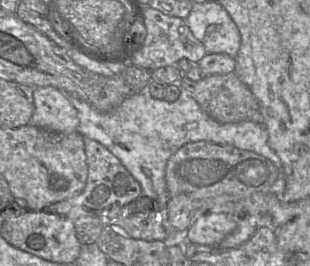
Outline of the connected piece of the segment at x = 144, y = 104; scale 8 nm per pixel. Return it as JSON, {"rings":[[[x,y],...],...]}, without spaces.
{"rings":[[[185,88],[180,90],[180,96],[174,102],[155,99],[147,91],[141,92],[126,98],[109,113],[100,113],[75,97],[68,98],[78,112],[77,131],[82,136],[101,143],[116,156],[140,184],[142,195],[153,200],[157,207],[161,206],[164,214],[167,214],[170,198],[165,180],[166,164],[169,158],[187,143],[207,141],[253,151],[270,160],[279,171],[283,171],[281,159],[268,145],[266,127],[260,127],[249,120],[239,123],[218,123],[204,112]]]}

